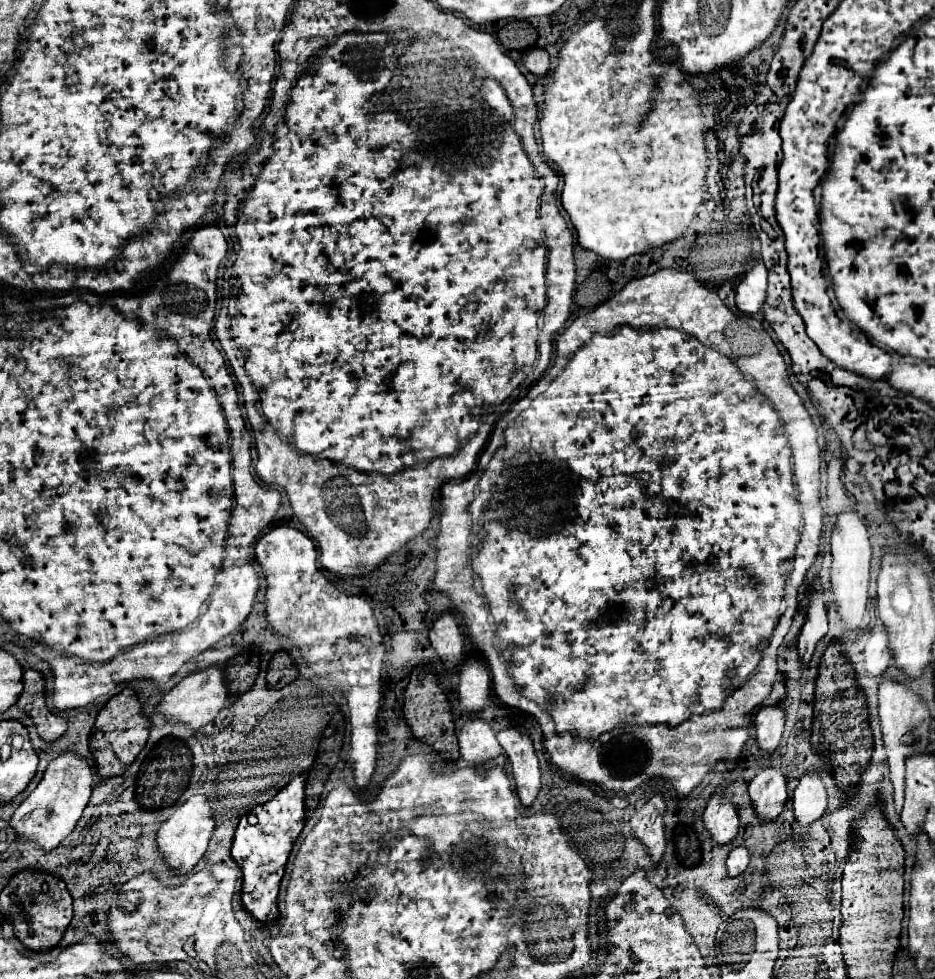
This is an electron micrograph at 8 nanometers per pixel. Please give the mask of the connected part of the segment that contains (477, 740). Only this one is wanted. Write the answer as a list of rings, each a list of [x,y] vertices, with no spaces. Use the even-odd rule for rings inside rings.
[[[481,718],[467,720],[457,738],[459,738],[461,756],[471,764],[481,764],[503,754],[503,748],[499,746],[495,732]]]

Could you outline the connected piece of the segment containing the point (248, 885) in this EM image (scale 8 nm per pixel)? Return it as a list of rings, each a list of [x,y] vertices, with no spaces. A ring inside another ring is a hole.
[[[305,772],[291,778],[291,782],[279,788],[271,800],[251,808],[251,812],[247,812],[239,820],[239,826],[235,830],[231,856],[243,870],[243,906],[261,922],[273,922],[279,916],[279,882],[285,874],[285,864],[291,854],[291,848],[305,826],[305,780]]]

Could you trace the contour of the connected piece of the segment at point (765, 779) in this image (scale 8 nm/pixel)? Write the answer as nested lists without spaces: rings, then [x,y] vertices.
[[[763,768],[749,784],[749,796],[755,812],[763,820],[775,820],[789,796],[787,776],[779,768]]]

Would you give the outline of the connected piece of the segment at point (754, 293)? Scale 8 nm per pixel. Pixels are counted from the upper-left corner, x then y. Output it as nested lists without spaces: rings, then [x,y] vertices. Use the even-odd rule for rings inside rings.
[[[757,264],[751,268],[737,286],[737,308],[745,314],[757,314],[763,310],[767,298],[767,268]]]

